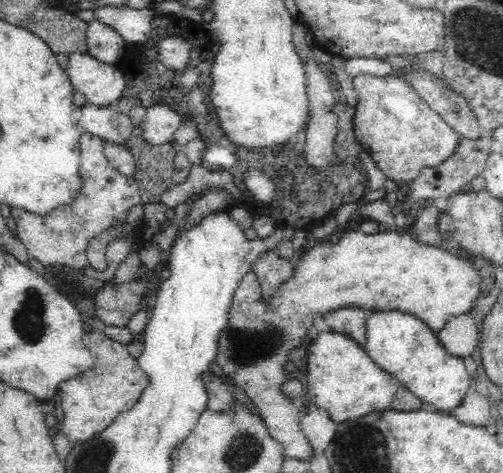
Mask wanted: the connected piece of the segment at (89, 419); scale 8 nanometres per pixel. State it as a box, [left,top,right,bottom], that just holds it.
[57,329,149,444]

